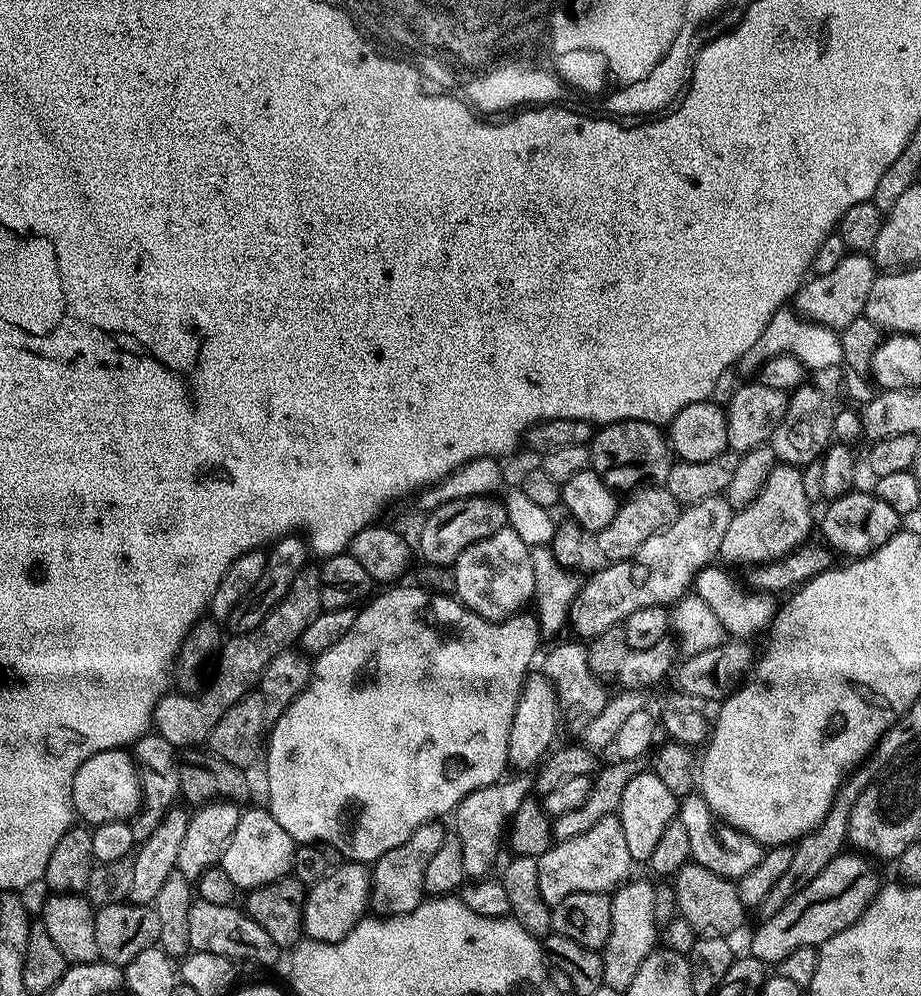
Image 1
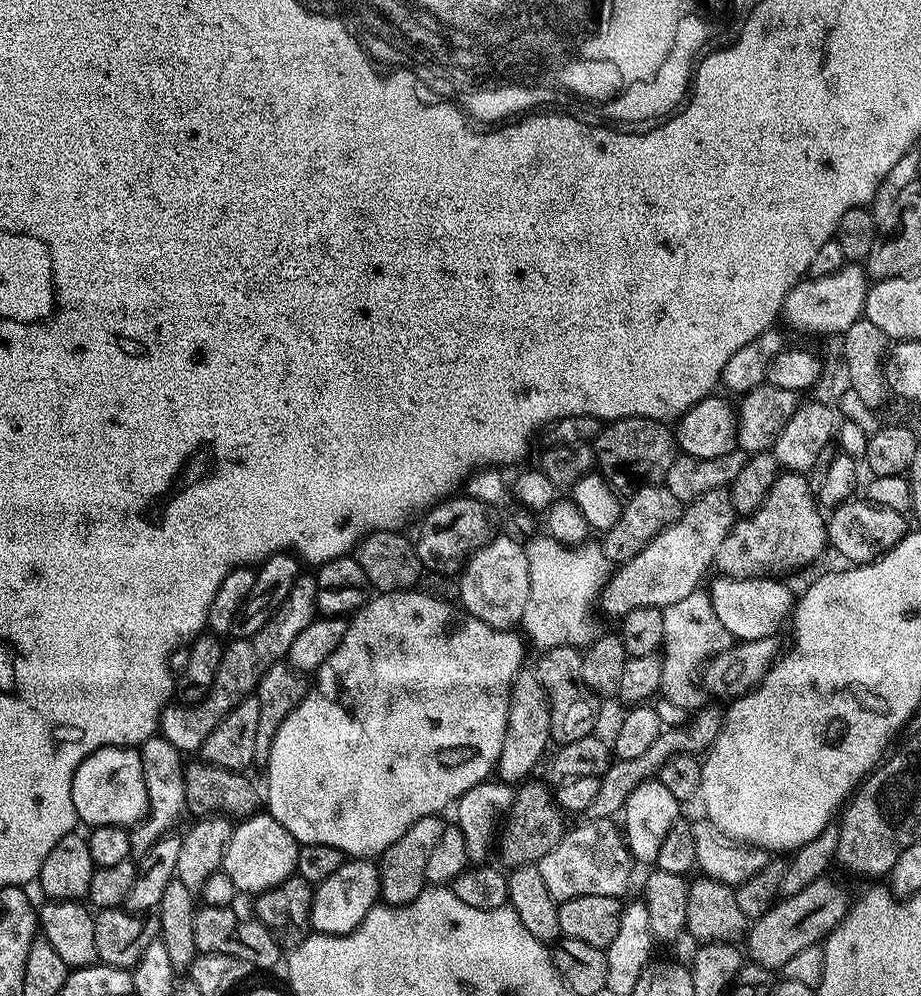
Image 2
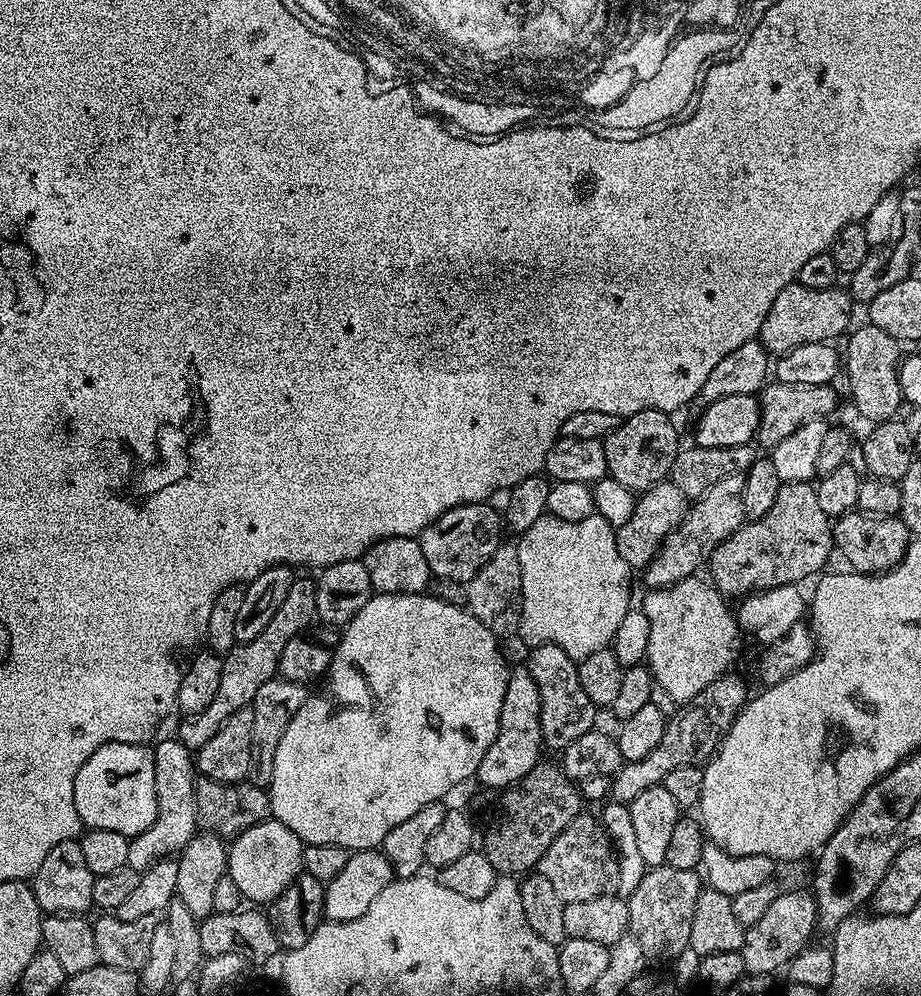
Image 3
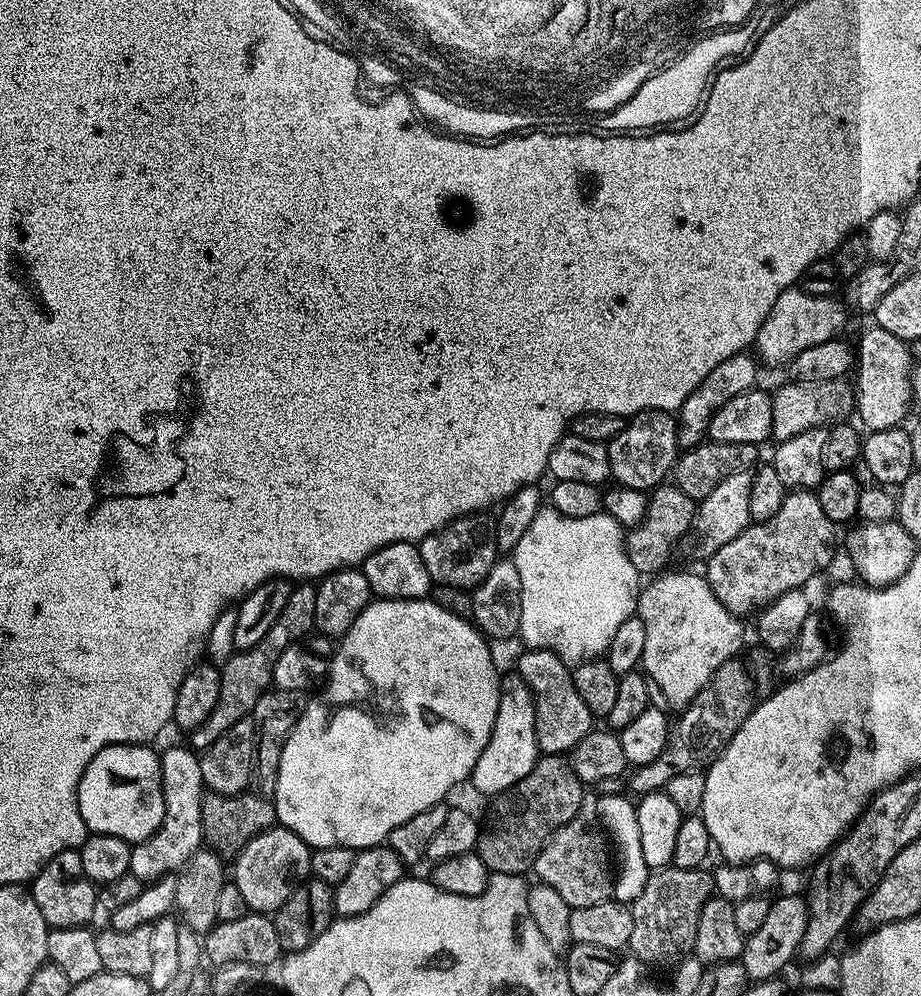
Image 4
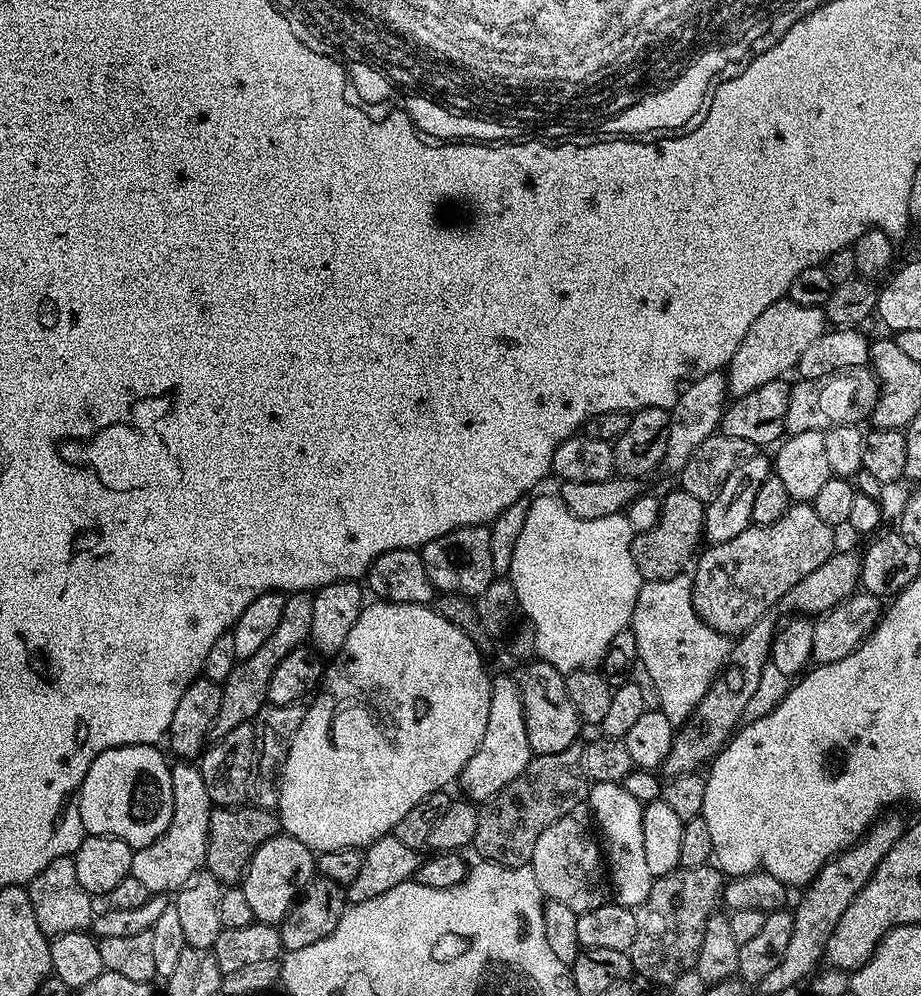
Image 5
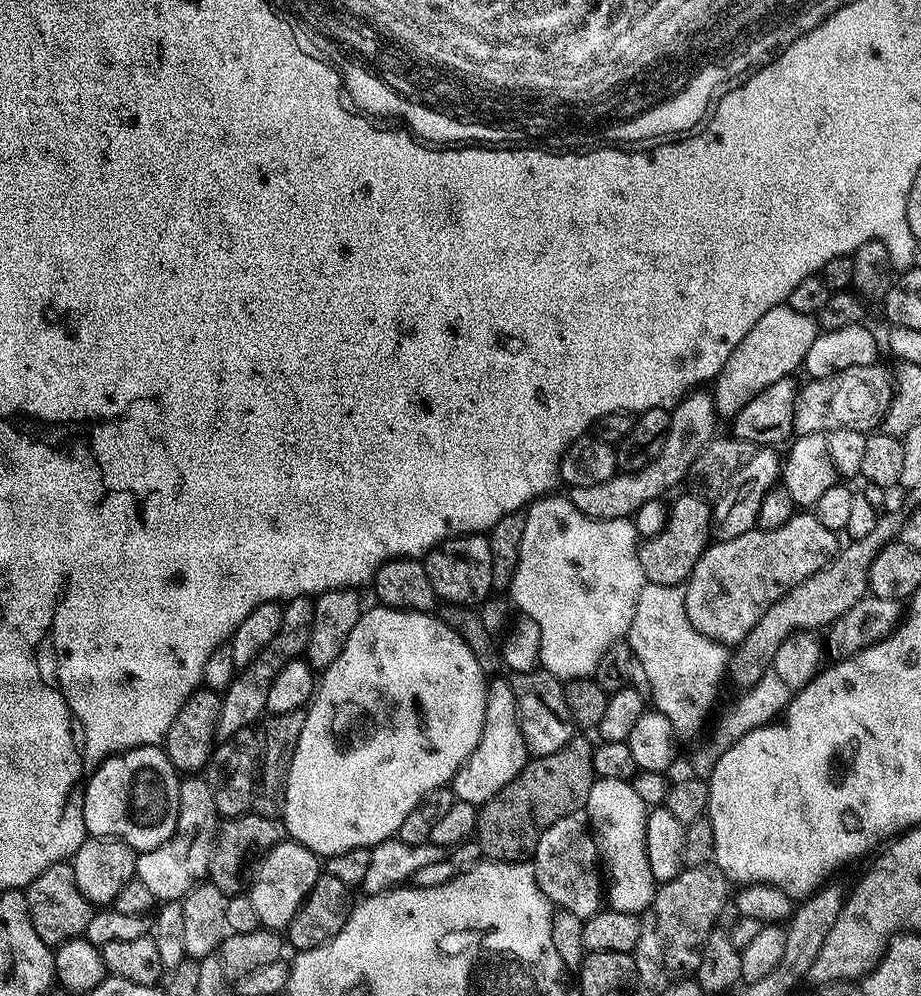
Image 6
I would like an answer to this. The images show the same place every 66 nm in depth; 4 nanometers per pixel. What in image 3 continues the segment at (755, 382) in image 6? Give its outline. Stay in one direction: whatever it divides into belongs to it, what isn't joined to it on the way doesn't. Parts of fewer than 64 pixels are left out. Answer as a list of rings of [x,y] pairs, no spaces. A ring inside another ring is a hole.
[[[793,282],[774,298],[758,339],[772,354],[783,354],[810,342],[832,342],[837,339],[835,336],[843,337],[849,331],[852,308],[854,301],[843,287],[810,290],[810,286]]]

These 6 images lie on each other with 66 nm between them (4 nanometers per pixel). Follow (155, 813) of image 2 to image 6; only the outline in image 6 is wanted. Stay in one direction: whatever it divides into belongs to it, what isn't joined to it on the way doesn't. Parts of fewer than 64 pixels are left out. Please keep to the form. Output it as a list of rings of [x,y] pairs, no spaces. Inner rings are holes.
[[[192,774],[181,779],[178,790],[178,822],[174,834],[154,850],[146,850],[136,857],[135,879],[144,883],[157,902],[180,902],[184,895],[207,877],[216,834],[222,817],[214,806],[207,779]]]

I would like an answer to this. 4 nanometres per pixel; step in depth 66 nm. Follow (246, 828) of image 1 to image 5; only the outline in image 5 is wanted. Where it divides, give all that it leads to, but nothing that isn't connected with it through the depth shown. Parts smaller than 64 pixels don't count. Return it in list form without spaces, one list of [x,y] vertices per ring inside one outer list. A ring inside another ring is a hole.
[[[281,834],[262,842],[262,846],[258,846],[252,861],[248,863],[248,870],[244,873],[242,881],[255,919],[261,924],[279,925],[296,901],[298,886],[307,884],[315,872],[316,856],[312,849],[298,842],[293,836]]]

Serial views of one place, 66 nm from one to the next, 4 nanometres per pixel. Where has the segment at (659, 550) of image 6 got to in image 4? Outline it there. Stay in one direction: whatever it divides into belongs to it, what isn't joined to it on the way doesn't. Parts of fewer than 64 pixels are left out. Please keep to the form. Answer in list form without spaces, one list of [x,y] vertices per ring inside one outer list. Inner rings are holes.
[[[664,482],[659,487],[651,490],[648,497],[648,509],[646,518],[637,528],[627,533],[624,549],[634,562],[634,570],[639,572],[641,577],[652,578],[663,573],[669,567],[668,559],[676,548],[680,539],[687,537],[692,530],[692,521],[696,519],[697,501],[691,500],[682,490],[677,488],[675,483]]]

